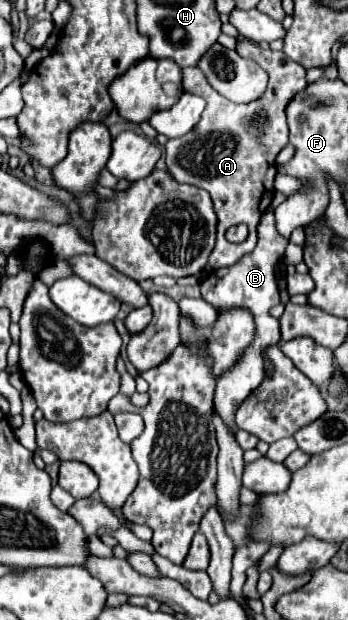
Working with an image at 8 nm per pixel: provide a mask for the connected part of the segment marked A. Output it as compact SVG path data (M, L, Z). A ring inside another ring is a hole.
M248 39L238 41L236 49L240 55L256 61L270 75L268 93L260 101L236 105L220 97L198 67L184 68L184 91L202 97L206 101L206 109L202 113L202 119L190 133L166 143L166 165L174 179L206 189L214 201L214 211L218 215L218 237L206 265L208 271L234 265L242 255L250 253L256 247L256 225L274 195L274 159L288 143L284 105L288 105L290 97L304 89L304 85L300 87L300 79L304 79L304 69L300 71L300 65L296 65L296 61L290 61L282 51L262 49L258 43L252 43ZM238 223L248 225L248 239L244 243L230 243L224 233L228 227Z

